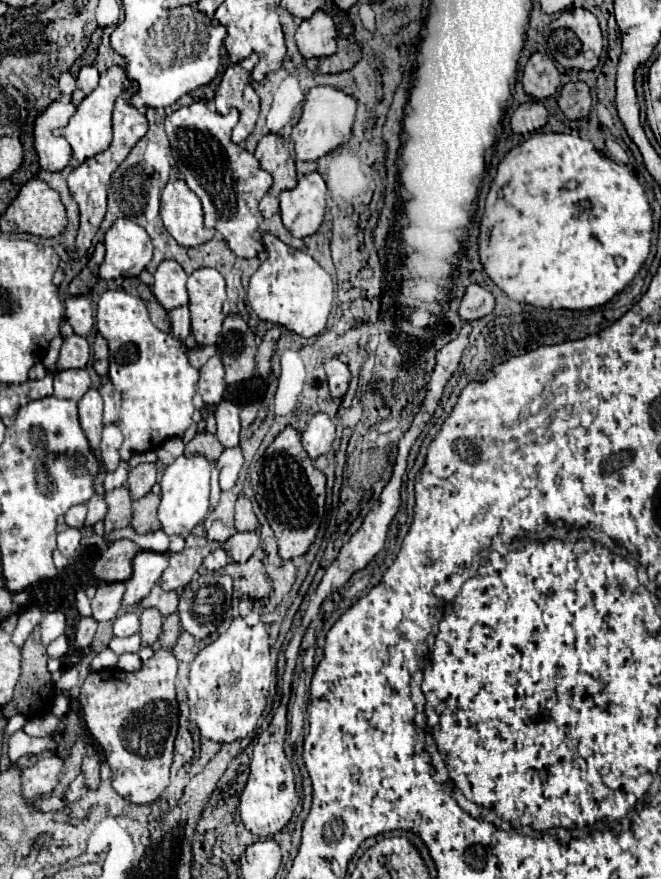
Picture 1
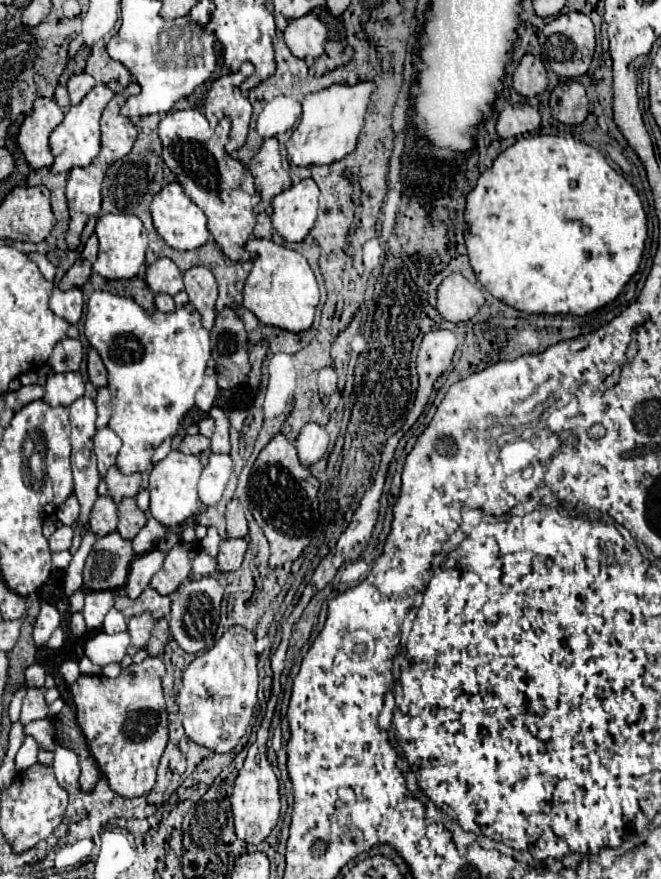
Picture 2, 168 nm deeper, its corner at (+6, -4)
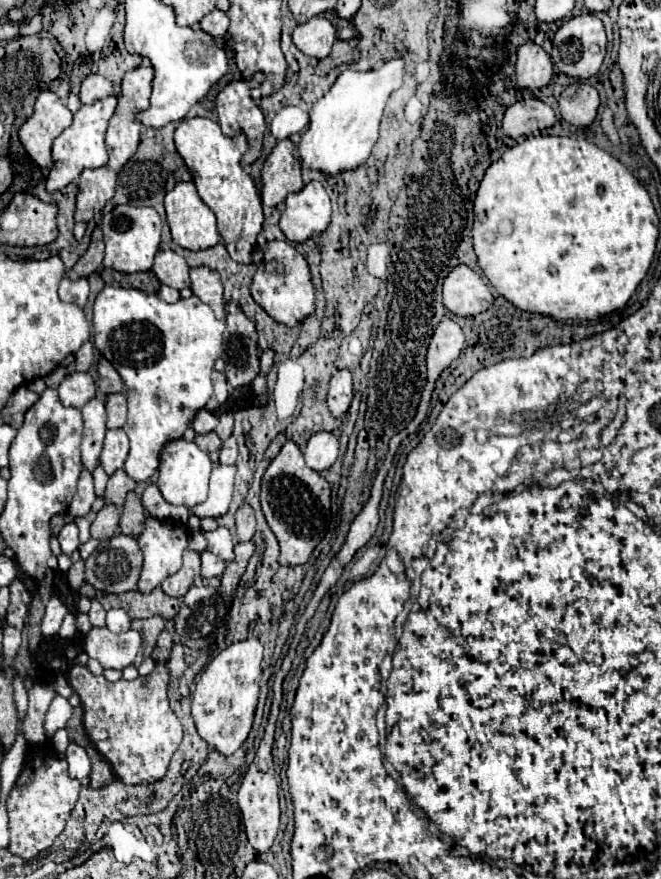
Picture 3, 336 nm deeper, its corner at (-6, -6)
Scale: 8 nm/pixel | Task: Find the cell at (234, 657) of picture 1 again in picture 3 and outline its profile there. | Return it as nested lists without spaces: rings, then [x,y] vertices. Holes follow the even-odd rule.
[[[247,638],[233,642],[223,652],[219,652],[201,672],[201,678],[193,692],[191,714],[199,736],[217,752],[231,756],[247,740],[259,702],[261,690],[261,660],[263,644],[257,638]]]

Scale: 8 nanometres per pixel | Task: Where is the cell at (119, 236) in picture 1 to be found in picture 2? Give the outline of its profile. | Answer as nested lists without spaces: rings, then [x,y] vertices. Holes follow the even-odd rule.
[[[103,214],[97,220],[95,234],[99,238],[99,256],[93,264],[93,270],[109,280],[137,276],[139,268],[145,264],[147,250],[147,232],[141,220],[133,214]]]

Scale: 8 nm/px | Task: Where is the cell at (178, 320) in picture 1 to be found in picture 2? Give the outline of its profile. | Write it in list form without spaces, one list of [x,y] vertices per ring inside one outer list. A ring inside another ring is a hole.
[[[155,294],[155,306],[161,312],[173,312],[175,310],[173,296],[169,296],[169,294]]]

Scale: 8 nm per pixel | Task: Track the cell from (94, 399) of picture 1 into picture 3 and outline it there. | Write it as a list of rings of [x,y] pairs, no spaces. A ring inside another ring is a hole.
[[[97,398],[89,400],[83,408],[83,422],[85,422],[85,432],[83,432],[83,442],[81,442],[81,464],[85,470],[93,472],[99,466],[99,456],[103,450],[103,440],[105,440],[105,404]]]

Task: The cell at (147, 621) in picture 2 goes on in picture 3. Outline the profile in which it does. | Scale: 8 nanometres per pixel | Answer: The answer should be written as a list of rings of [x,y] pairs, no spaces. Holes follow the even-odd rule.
[[[153,616],[153,618],[145,618],[145,620],[133,620],[131,628],[141,634],[145,656],[151,656],[151,652],[155,648],[155,642],[157,642],[157,636],[165,628],[165,620],[161,616]]]

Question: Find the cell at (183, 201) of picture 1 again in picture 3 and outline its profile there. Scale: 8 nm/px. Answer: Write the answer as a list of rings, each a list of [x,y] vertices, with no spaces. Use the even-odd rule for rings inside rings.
[[[179,182],[171,192],[165,194],[165,210],[167,210],[167,222],[171,228],[173,240],[187,250],[205,250],[215,244],[219,244],[221,236],[217,232],[217,220],[211,208],[199,198],[193,182]]]

